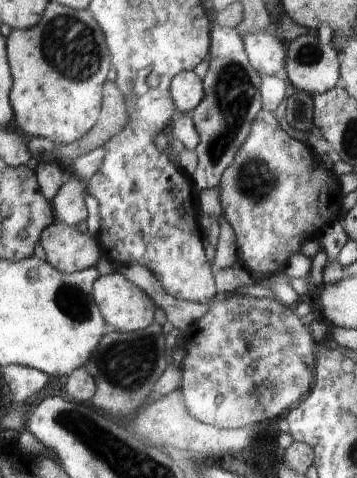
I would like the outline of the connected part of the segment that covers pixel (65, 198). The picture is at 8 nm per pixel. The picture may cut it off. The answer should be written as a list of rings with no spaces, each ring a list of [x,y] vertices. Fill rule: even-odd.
[[[76,177],[64,182],[55,198],[50,202],[55,221],[74,227],[88,219],[88,210],[84,202],[83,191],[86,189]]]

